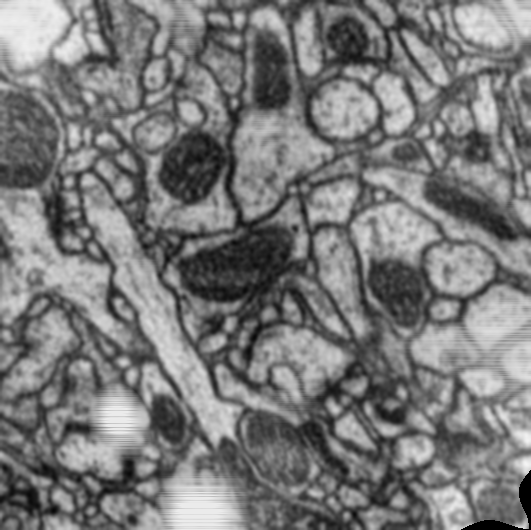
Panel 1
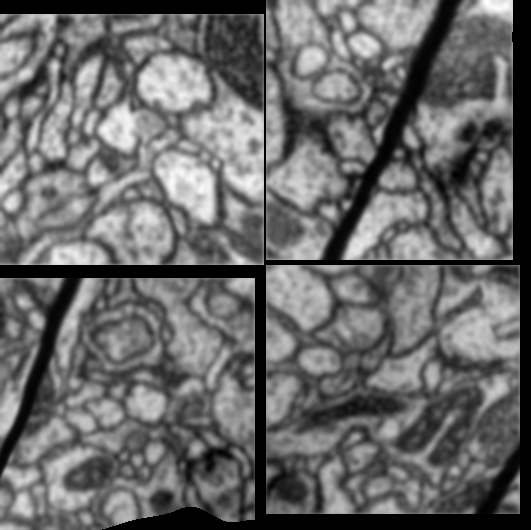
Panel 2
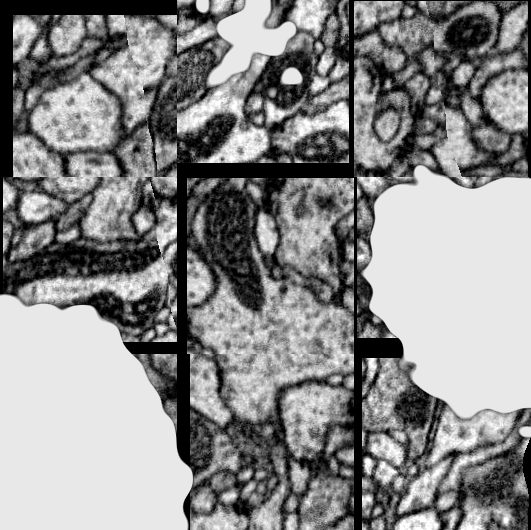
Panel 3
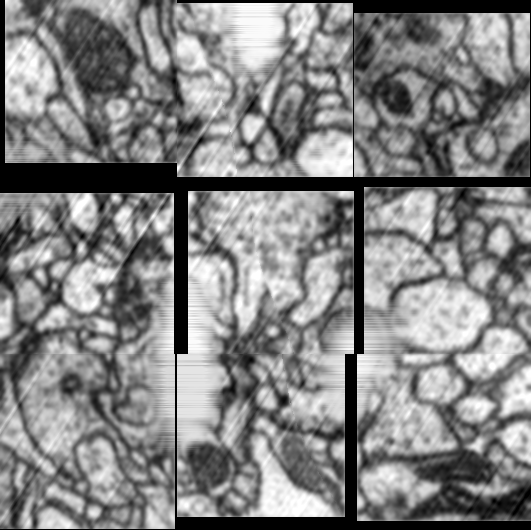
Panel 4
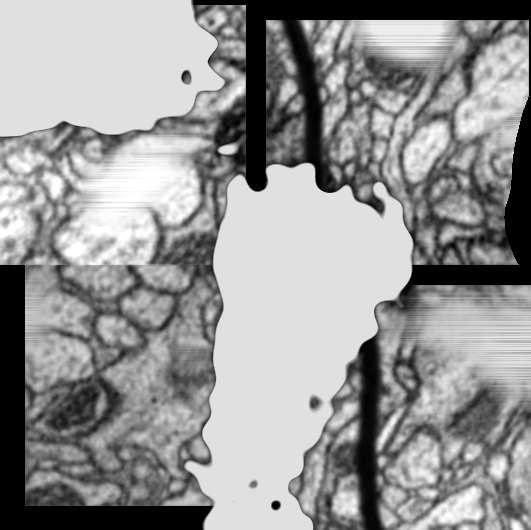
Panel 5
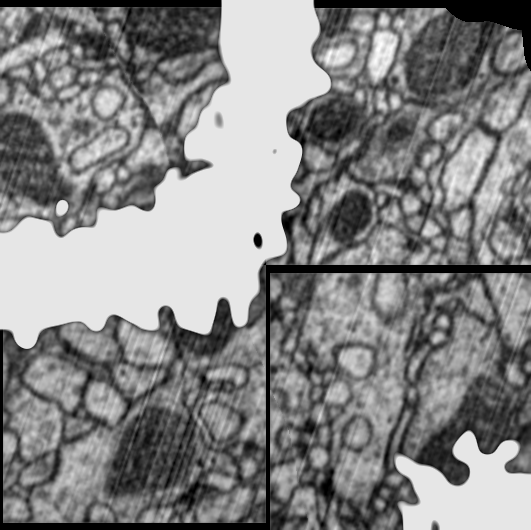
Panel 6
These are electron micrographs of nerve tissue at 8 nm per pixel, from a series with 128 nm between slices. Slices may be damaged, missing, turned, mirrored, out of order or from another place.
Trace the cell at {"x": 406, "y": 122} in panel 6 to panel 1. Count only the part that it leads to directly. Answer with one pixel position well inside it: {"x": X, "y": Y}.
{"x": 126, "y": 160}

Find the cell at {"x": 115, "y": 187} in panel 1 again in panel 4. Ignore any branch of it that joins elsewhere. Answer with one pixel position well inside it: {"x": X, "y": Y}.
{"x": 62, "y": 117}

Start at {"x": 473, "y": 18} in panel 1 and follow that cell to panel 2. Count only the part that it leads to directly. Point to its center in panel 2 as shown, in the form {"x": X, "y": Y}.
{"x": 6, "y": 57}

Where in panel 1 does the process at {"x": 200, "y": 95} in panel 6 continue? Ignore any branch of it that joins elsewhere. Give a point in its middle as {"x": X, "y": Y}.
{"x": 341, "y": 110}

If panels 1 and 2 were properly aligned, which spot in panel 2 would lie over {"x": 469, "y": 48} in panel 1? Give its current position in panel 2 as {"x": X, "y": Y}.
{"x": 39, "y": 53}

